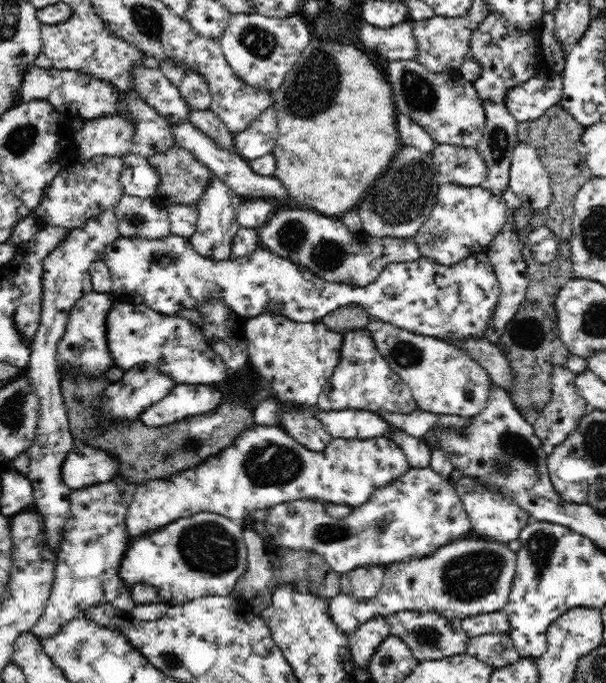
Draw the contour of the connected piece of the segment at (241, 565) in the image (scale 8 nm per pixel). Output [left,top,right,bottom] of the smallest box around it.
[122,512,248,607]

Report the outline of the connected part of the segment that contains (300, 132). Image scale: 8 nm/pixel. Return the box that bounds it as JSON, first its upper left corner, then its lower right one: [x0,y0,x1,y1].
[271,37,402,220]

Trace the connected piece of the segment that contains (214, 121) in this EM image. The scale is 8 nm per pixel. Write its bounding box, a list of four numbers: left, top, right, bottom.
[190,108,235,151]

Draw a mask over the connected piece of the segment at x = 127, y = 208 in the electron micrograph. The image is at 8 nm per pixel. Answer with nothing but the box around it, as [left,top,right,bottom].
[113,195,170,237]

